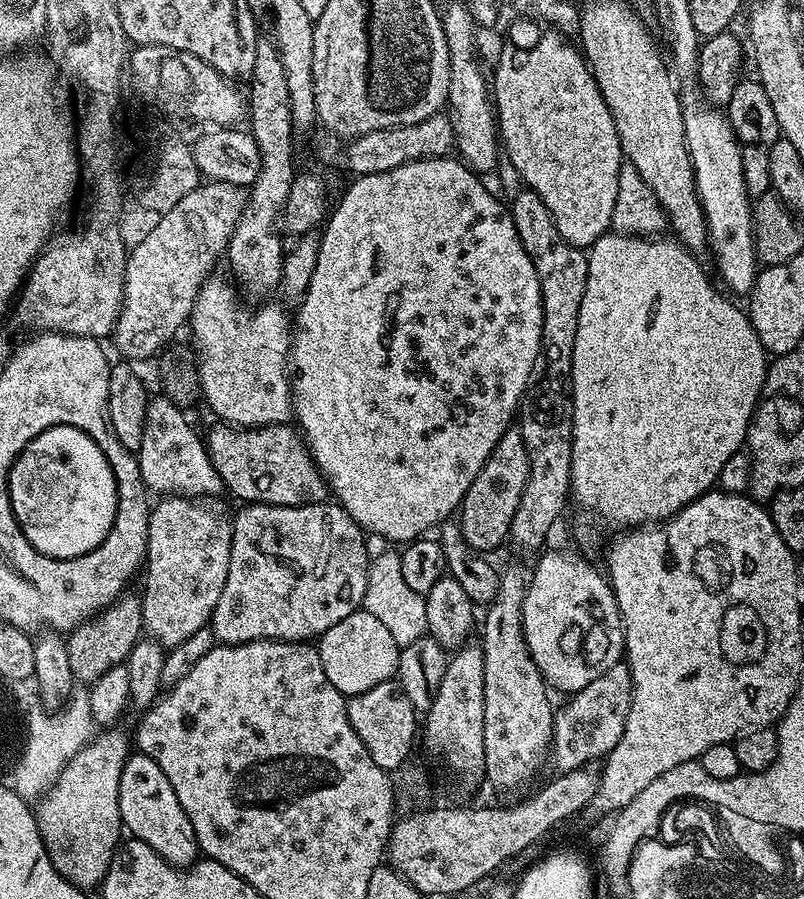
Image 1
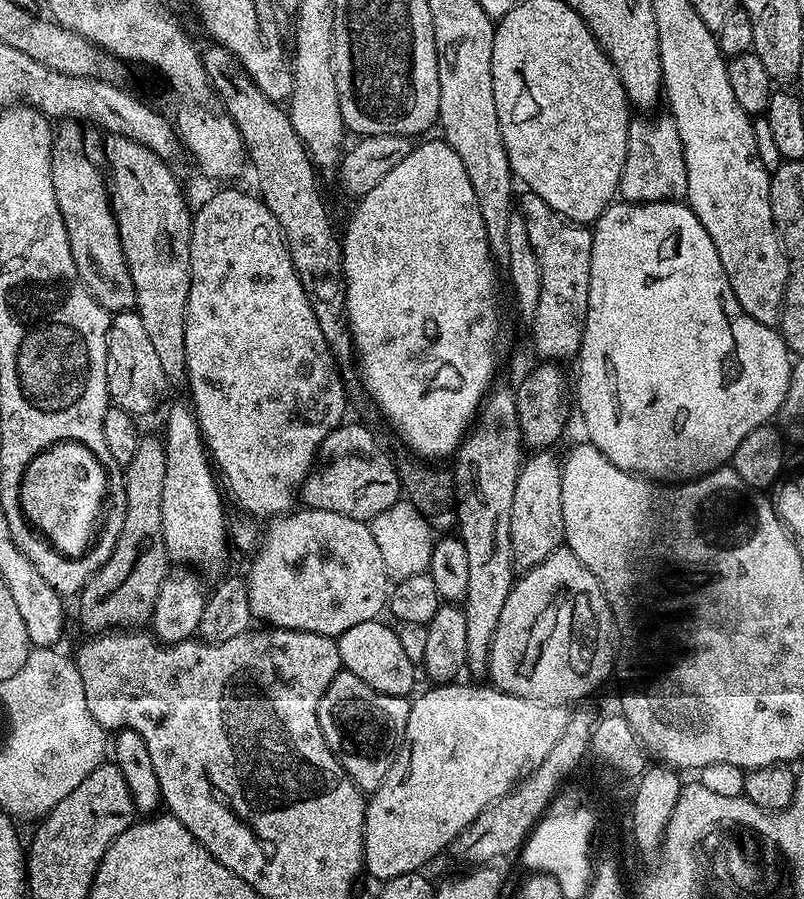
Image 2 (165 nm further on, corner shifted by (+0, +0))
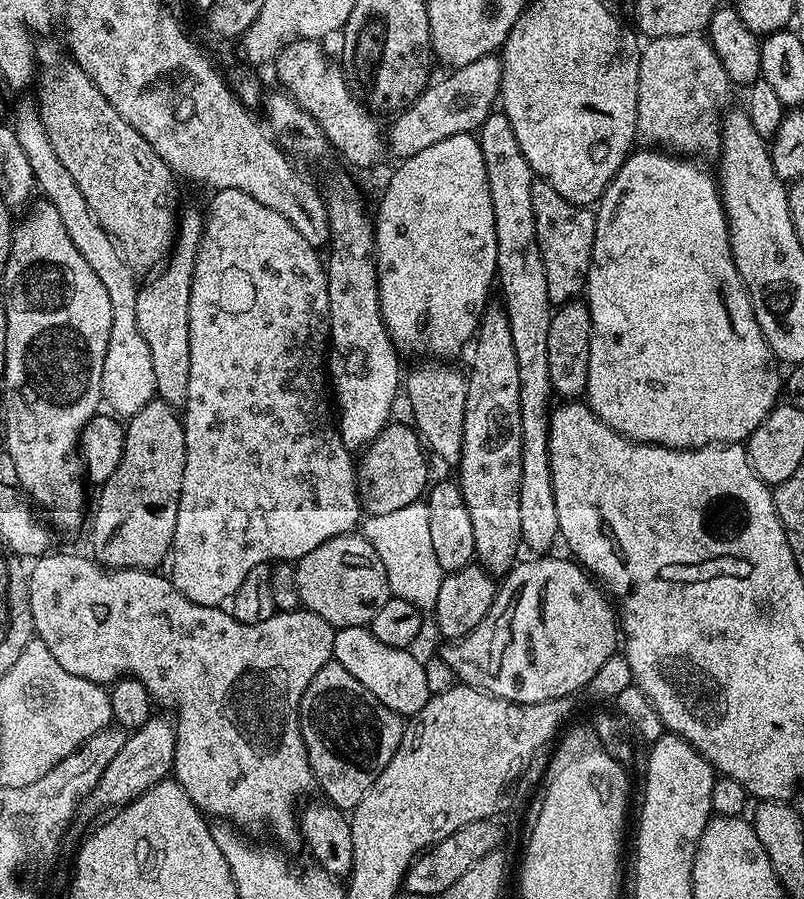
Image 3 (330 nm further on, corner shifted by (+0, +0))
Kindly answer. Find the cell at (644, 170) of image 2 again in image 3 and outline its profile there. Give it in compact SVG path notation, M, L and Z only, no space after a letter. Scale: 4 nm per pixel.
M695 32L694 34L674 34L673 36L653 36L645 43L640 50L640 61L638 62L638 110L636 111L636 135L639 143L644 146L655 146L660 150L667 150L672 154L679 154L685 158L700 158L696 156L715 157L721 151L720 147L720 125L722 123L722 111L720 103L728 96L730 81L726 70L714 46L708 41L707 35Z

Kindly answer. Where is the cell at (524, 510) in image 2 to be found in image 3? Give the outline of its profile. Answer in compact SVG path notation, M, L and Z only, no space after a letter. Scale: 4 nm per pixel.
M503 111L489 112L486 122L479 126L478 139L482 162L486 162L486 182L490 182L490 202L494 206L498 292L500 288L504 295L502 307L508 314L510 334L514 337L514 354L518 354L522 414L522 482L518 494L518 511L522 517L520 538L523 547L532 551L529 553L544 554L558 540L560 527L558 506L554 506L554 482L548 449L548 418L554 393L546 349L554 305L546 294L546 266L538 250L534 206L530 199L534 173L530 162L526 162L526 154L522 154L522 146L518 146L514 126L510 126Z

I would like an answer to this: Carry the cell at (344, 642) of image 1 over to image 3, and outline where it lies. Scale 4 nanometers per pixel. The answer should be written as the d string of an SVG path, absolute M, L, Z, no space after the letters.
M350 626L337 631L332 660L346 666L346 670L350 670L350 674L354 674L354 678L358 678L358 682L362 682L362 686L366 686L366 690L382 702L382 706L394 710L401 718L411 718L415 712L422 710L422 706L426 706L430 695L428 669L423 663L420 665L414 653L407 648L395 648L386 646L386 642L378 642L371 627Z

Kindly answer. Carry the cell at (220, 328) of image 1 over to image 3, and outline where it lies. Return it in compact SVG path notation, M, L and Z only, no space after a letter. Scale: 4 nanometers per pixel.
M221 188L213 196L216 197L209 202L208 208L206 207L204 233L198 246L198 254L194 262L194 278L190 286L190 394L186 398L182 409L184 437L186 438L186 470L182 474L182 490L180 491L180 501L178 502L178 522L174 522L174 538L172 539L172 551L170 553L170 565L172 564L170 579L172 584L183 596L190 598L190 602L194 602L198 606L210 606L211 608L231 601L232 596L238 590L238 586L242 586L246 574L250 574L250 570L254 570L254 566L268 564L273 562L272 560L289 560L289 562L301 560L306 554L310 554L310 550L318 550L318 546L322 546L322 542L326 542L330 538L338 538L339 536L355 533L362 520L360 496L356 493L354 456L340 437L340 429L334 419L333 409L330 407L330 388L326 383L326 353L330 348L330 333L328 330L328 273L325 261L322 259L318 249L310 246L282 214L275 213L269 206L264 206L258 202L258 199L244 194L240 189L230 188Z

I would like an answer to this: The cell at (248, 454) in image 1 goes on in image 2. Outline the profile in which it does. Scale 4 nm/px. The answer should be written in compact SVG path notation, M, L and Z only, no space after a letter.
M341 422L333 432L326 434L312 471L298 489L298 500L305 508L330 510L346 518L370 522L401 499L400 474L370 429L348 423Z

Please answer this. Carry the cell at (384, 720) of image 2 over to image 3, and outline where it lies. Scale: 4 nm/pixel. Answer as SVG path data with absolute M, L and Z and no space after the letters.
M329 662L310 678L300 703L300 733L315 783L328 795L327 803L351 810L362 802L362 794L374 786L378 774L394 758L404 725L401 716L382 706L346 666Z

